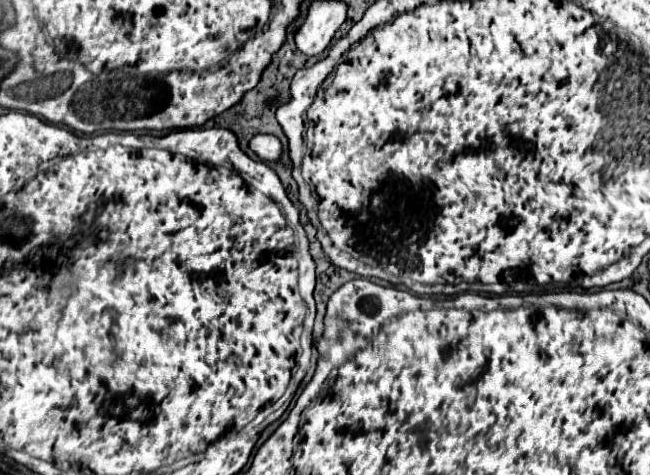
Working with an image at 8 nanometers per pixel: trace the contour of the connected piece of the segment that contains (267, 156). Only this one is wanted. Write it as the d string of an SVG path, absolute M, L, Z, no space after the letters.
M255 134L249 140L249 148L261 160L279 160L281 156L281 142L277 140L277 136L271 136L271 134Z

